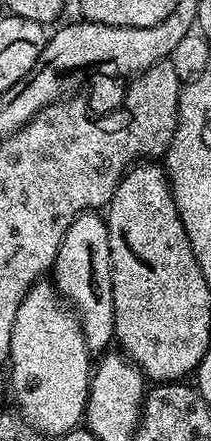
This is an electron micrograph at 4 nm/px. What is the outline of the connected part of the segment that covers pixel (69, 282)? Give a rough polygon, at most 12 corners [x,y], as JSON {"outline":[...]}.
{"outline":[[79,215],[53,286],[79,316],[87,349],[115,337],[107,220]]}

